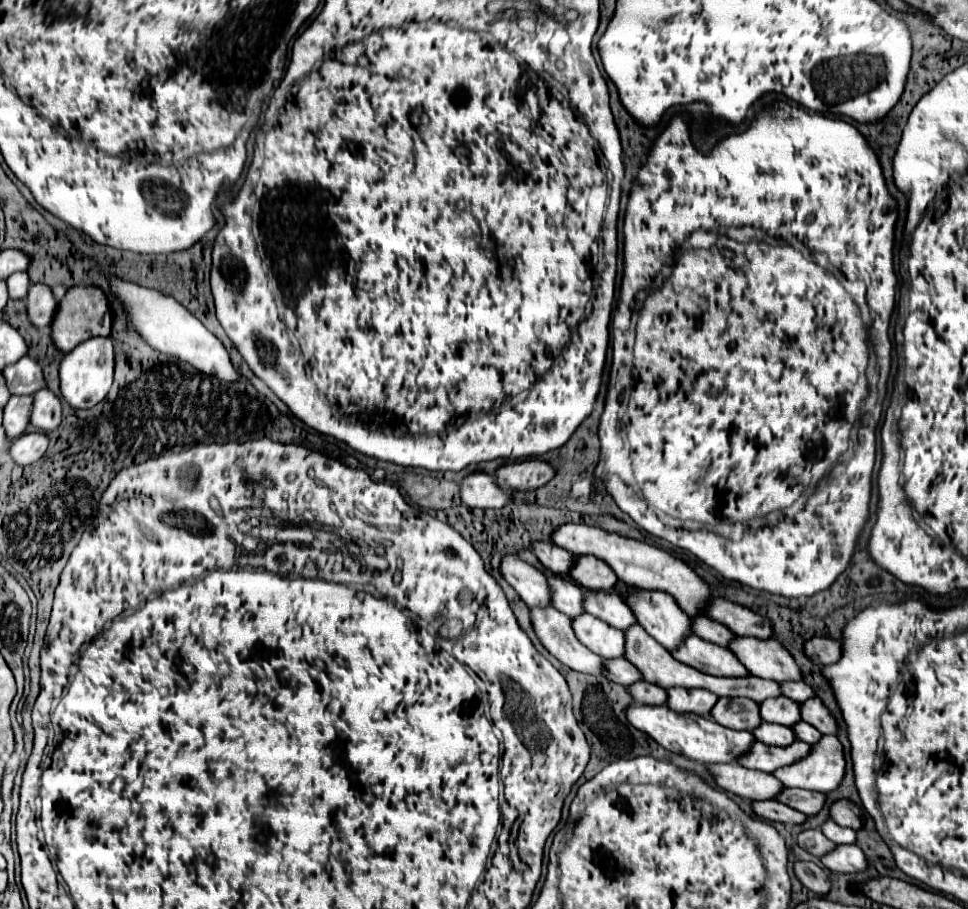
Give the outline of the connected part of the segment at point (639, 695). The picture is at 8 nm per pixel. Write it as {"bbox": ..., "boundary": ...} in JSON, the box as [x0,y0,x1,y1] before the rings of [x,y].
{"bbox":[628,681,668,705],"boundary":[[[646,681],[634,683],[634,687],[630,687],[628,691],[630,691],[630,695],[634,695],[636,703],[642,703],[642,705],[666,705],[668,693],[662,687],[654,687],[654,685],[646,683]]]}

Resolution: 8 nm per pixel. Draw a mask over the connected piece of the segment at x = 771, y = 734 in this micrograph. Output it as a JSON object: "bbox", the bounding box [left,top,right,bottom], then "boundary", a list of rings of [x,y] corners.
{"bbox":[752,723,796,747],"boundary":[[[762,723],[758,729],[752,731],[754,737],[766,745],[780,745],[780,747],[786,747],[786,745],[792,745],[796,741],[796,735],[790,727],[784,727],[784,725],[776,725],[776,723]]]}

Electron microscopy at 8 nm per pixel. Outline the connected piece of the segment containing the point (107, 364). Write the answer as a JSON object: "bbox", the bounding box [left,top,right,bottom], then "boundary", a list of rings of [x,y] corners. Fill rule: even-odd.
{"bbox":[60,337,114,409],"boundary":[[[94,337],[86,343],[80,343],[70,351],[60,363],[60,391],[62,397],[74,409],[90,409],[100,403],[114,381],[114,347],[108,337]]]}

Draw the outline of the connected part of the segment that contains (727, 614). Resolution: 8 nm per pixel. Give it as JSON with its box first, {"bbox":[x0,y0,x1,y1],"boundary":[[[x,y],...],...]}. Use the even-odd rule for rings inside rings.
{"bbox":[706,599,774,639],"boundary":[[[712,599],[706,615],[722,625],[726,625],[730,631],[734,631],[740,637],[756,637],[756,639],[770,639],[774,635],[772,623],[768,617],[742,607],[738,603],[726,601],[726,599]]]}

